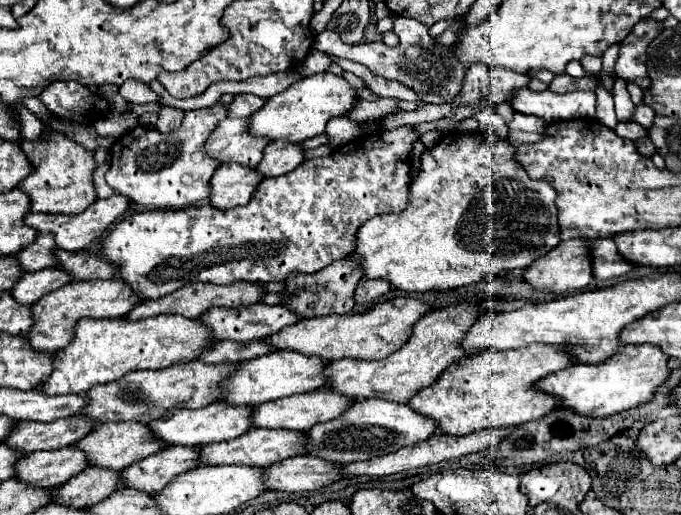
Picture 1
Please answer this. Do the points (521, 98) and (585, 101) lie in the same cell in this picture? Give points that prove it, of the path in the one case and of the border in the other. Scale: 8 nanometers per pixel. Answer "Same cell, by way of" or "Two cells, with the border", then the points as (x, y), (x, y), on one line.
Same cell, by way of (553, 100)

